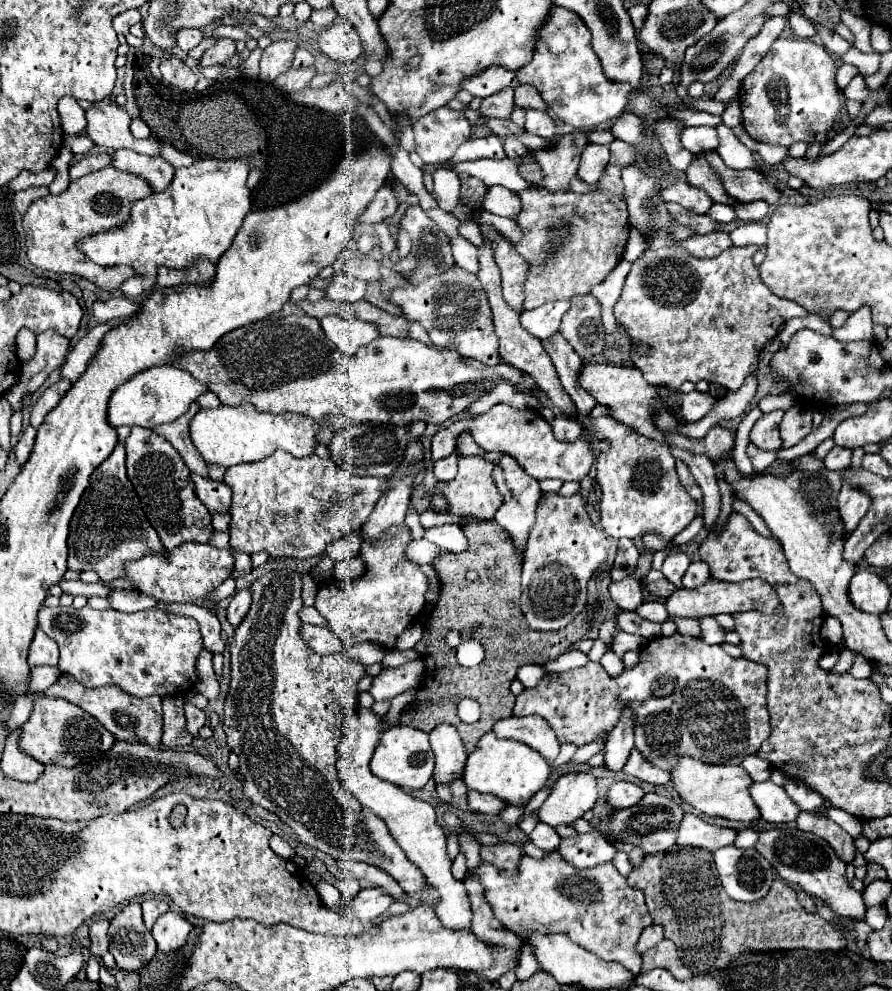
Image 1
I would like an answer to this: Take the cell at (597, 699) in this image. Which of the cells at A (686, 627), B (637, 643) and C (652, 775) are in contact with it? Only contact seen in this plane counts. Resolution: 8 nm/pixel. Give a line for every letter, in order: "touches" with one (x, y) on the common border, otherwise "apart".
A: touches (688, 635)
B: touches (644, 647)
C: touches (651, 762)

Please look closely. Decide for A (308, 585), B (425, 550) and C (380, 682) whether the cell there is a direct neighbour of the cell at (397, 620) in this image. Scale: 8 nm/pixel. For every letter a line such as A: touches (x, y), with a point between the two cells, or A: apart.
A: touches (316, 595)
B: touches (406, 554)
C: apart

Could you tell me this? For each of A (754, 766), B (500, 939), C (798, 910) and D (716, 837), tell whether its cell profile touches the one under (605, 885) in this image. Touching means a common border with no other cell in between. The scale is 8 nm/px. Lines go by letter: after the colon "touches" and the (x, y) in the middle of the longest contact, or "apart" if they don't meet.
A: apart
B: touches (492, 909)
C: touches (644, 898)
D: apart

